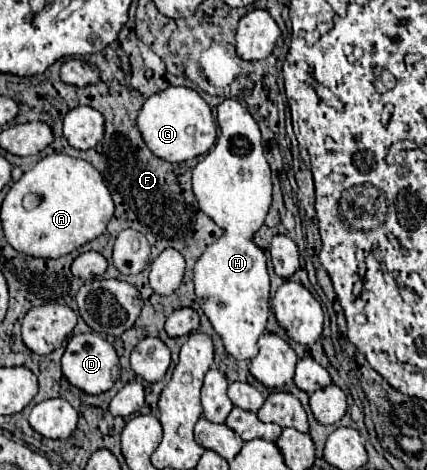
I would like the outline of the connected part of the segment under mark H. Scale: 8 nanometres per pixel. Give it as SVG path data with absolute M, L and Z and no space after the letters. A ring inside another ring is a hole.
M225 99L217 107L217 125L219 137L211 151L195 165L193 169L193 193L197 197L199 209L211 217L225 233L205 249L193 269L195 295L197 303L211 321L213 329L221 337L225 349L235 359L253 359L259 353L257 339L265 331L269 317L269 273L267 273L267 257L253 243L253 233L265 223L265 215L271 207L271 169L263 155L261 133L251 117L251 113L235 99Z

